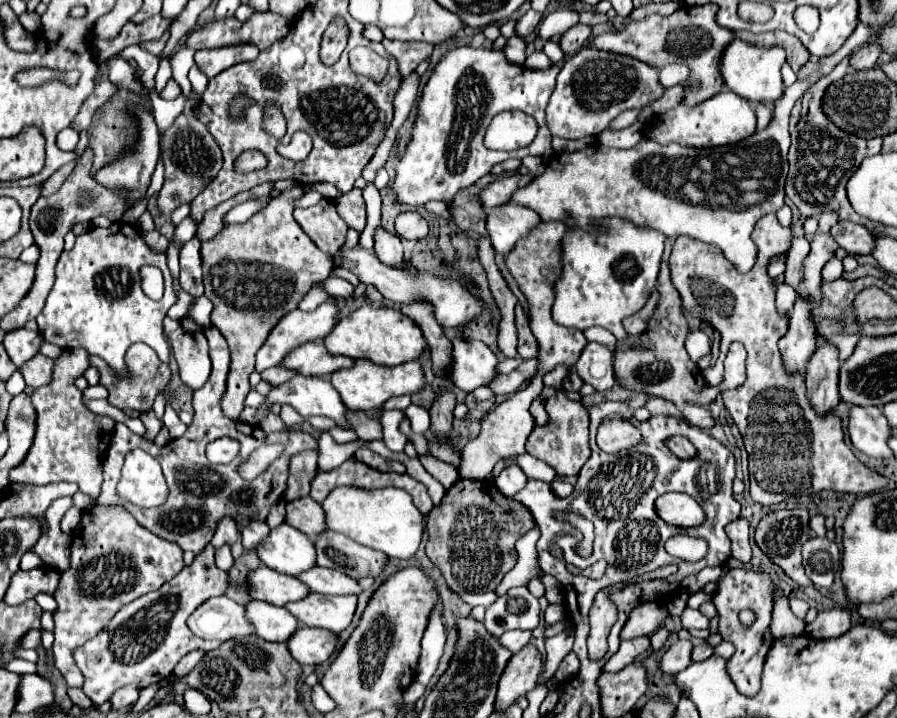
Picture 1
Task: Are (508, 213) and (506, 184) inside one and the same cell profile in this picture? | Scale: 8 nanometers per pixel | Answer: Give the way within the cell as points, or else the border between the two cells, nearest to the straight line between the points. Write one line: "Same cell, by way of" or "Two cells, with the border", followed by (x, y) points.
Two cells, with the border (486, 211), (496, 207), (501, 207), (503, 204), (508, 204), (511, 200)

